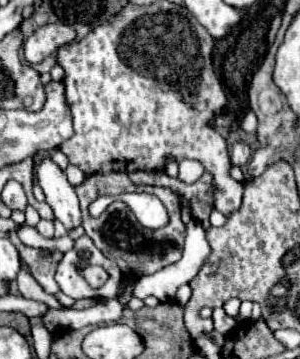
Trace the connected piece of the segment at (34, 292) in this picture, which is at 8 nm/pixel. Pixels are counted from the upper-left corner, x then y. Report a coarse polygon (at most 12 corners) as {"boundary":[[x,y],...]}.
{"boundary":[[24,269],[16,277],[18,291],[32,301],[48,307],[62,305],[48,295]]}

